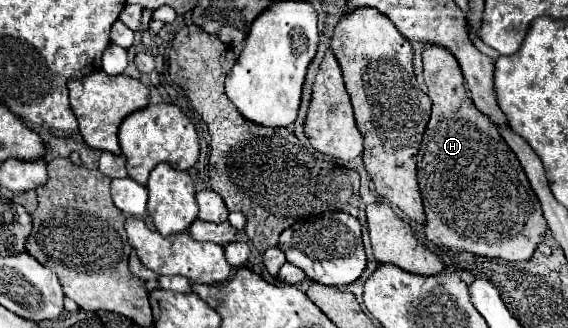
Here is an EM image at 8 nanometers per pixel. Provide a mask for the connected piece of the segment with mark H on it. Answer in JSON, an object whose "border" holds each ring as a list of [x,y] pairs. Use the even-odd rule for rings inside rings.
{"border":[[[424,44],[422,64],[424,82],[432,100],[432,116],[418,152],[418,184],[426,212],[426,238],[432,242],[438,238],[444,250],[464,250],[476,256],[502,258],[510,262],[528,260],[544,240],[548,226],[516,154],[500,136],[498,128],[478,112],[474,102],[466,96],[462,70],[450,50],[438,44]]]}

